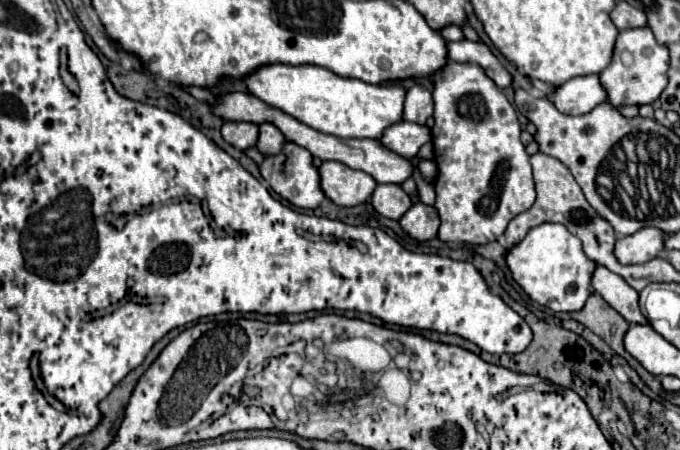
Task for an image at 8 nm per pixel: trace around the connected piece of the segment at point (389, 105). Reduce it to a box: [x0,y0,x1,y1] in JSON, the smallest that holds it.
[244,64,406,138]

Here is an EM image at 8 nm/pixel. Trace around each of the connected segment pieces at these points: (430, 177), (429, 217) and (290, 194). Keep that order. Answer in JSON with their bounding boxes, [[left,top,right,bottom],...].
[[419,160,437,183],[398,202,440,242],[260,142,324,210]]

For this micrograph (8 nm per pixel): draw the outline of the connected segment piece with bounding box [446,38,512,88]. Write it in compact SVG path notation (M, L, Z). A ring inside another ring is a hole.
M464 38L458 42L448 42L446 46L450 62L480 64L480 68L484 68L486 76L492 78L498 88L508 88L512 84L512 76L504 70L504 66L498 62L498 58L490 52L490 48L484 42L472 42Z

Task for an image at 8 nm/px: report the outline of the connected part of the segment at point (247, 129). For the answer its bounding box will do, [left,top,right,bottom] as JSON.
[222,122,258,150]

